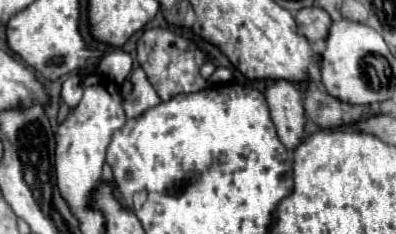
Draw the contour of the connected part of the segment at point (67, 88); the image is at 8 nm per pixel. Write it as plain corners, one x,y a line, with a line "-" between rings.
70,75
64,83
62,83
62,99
68,103
68,107
76,107
80,101
80,77
78,75

